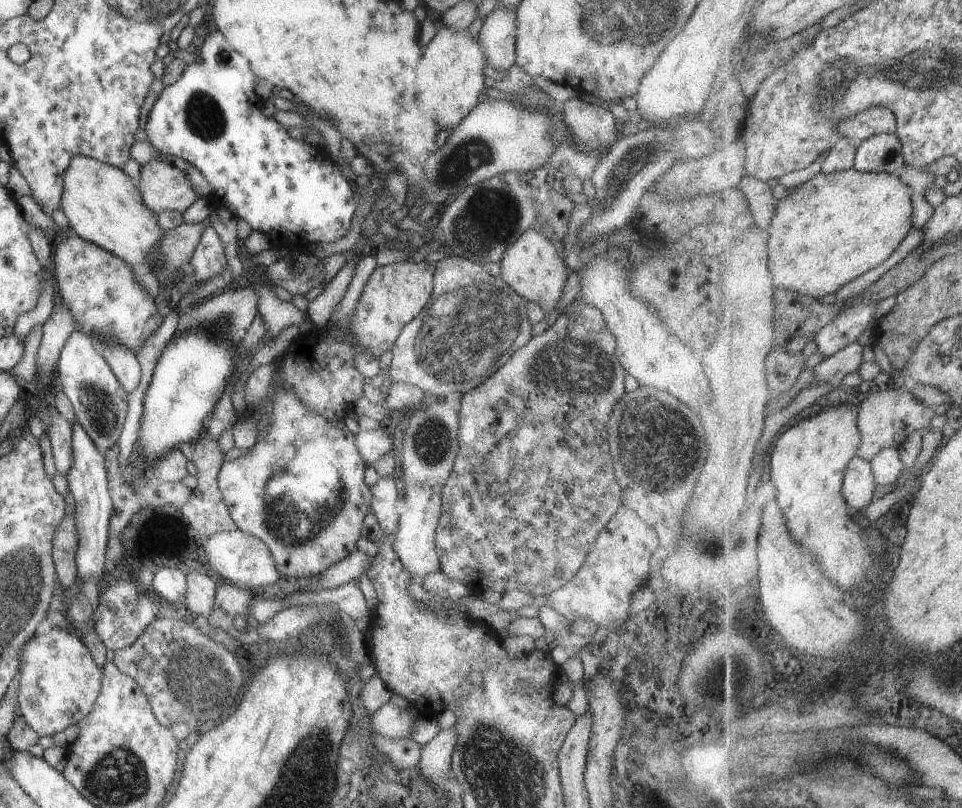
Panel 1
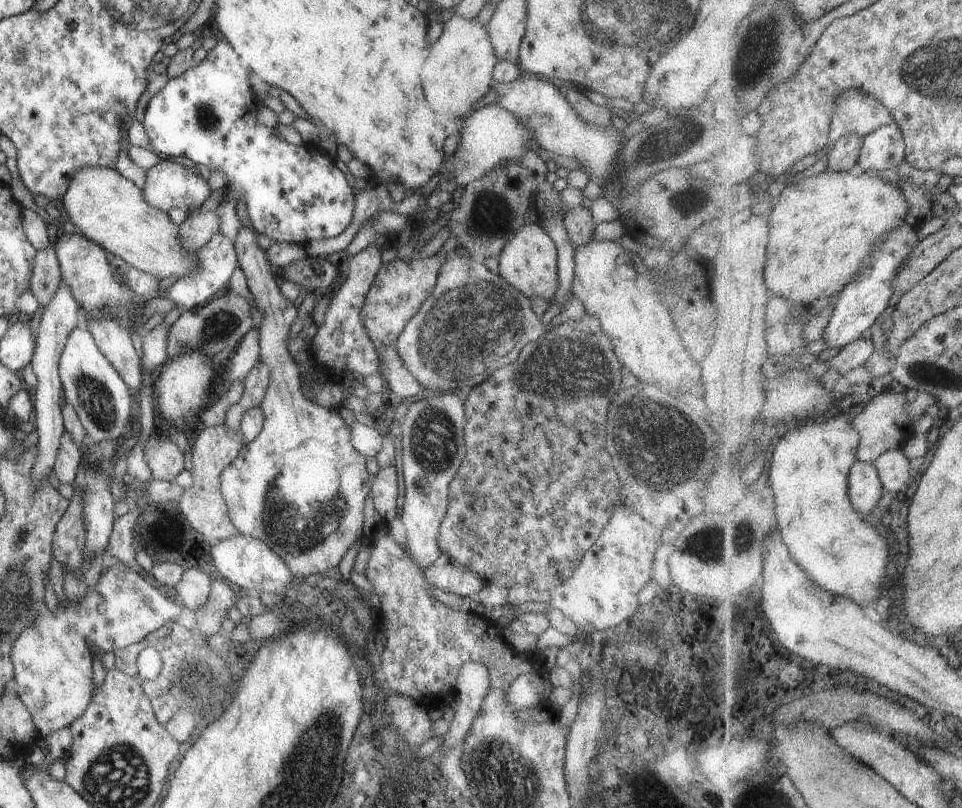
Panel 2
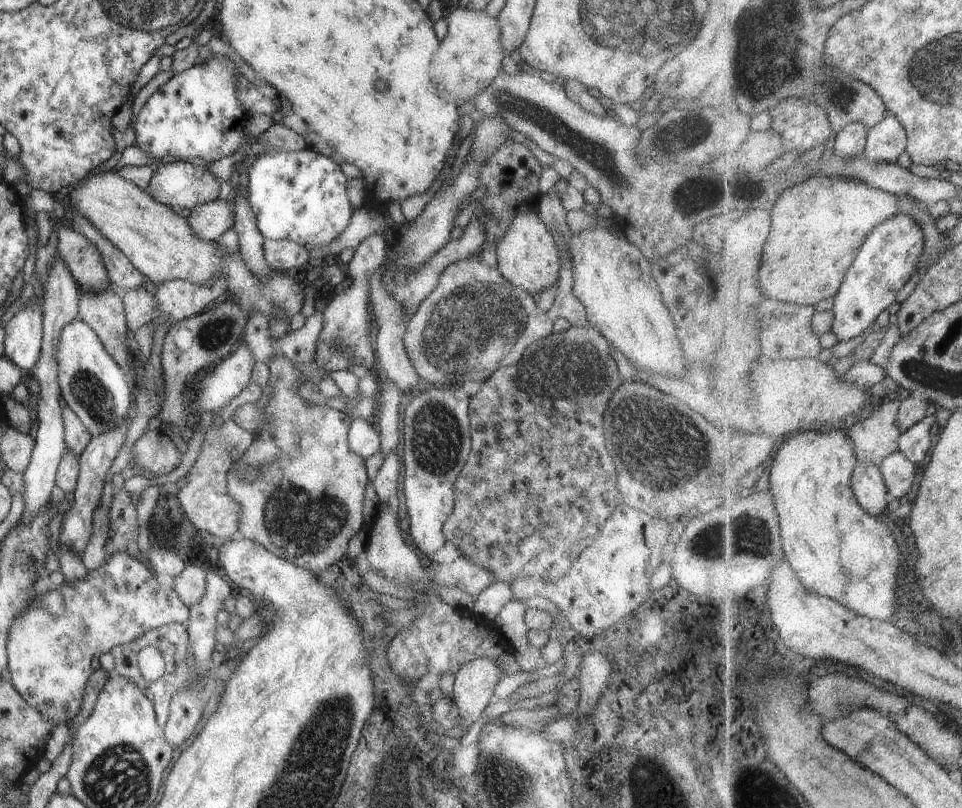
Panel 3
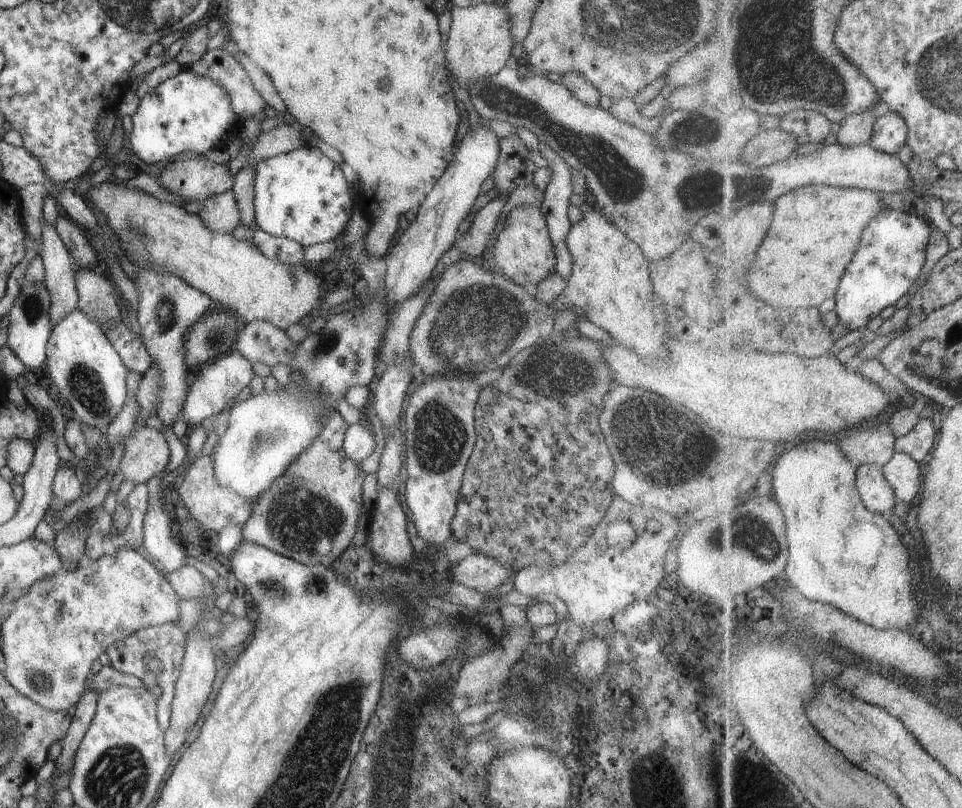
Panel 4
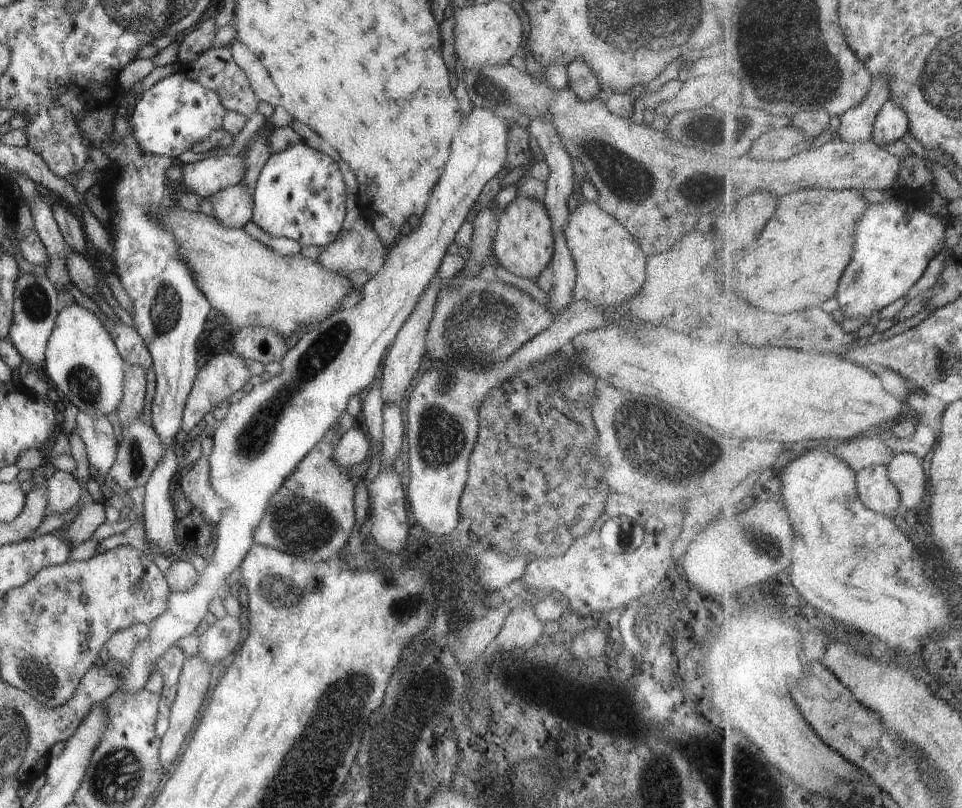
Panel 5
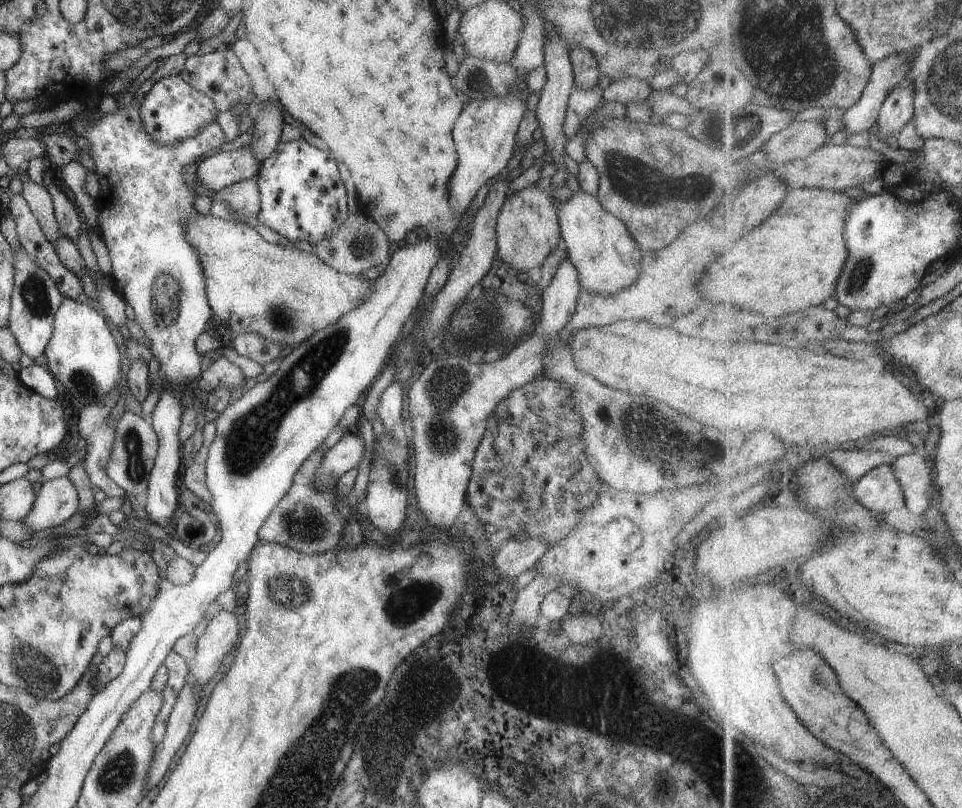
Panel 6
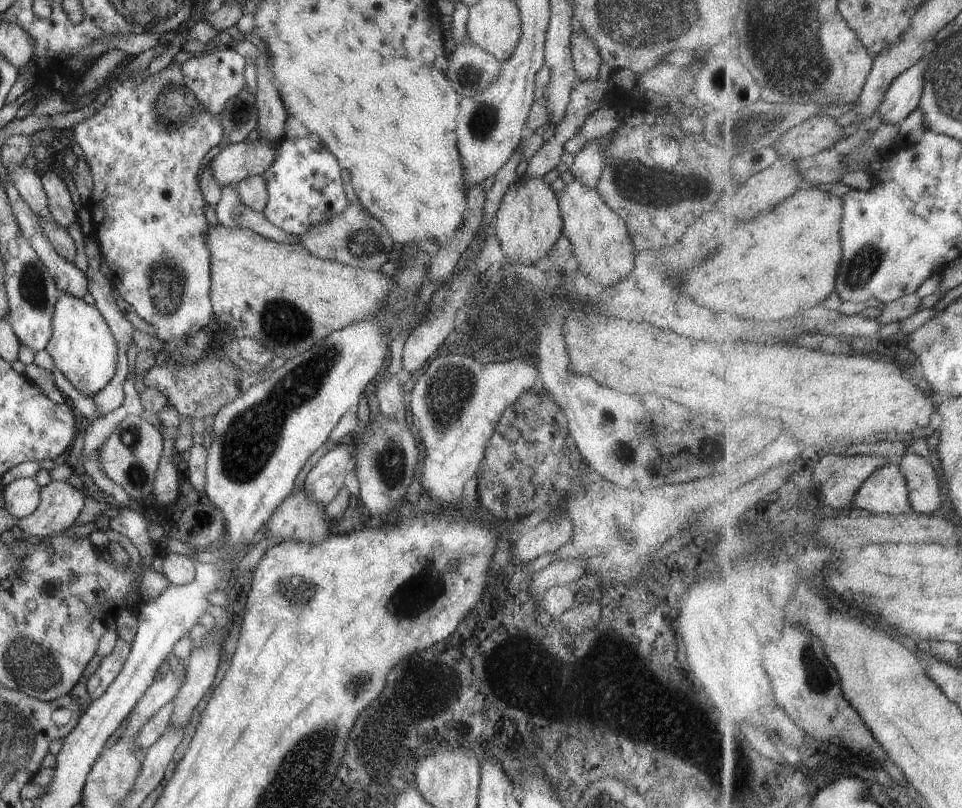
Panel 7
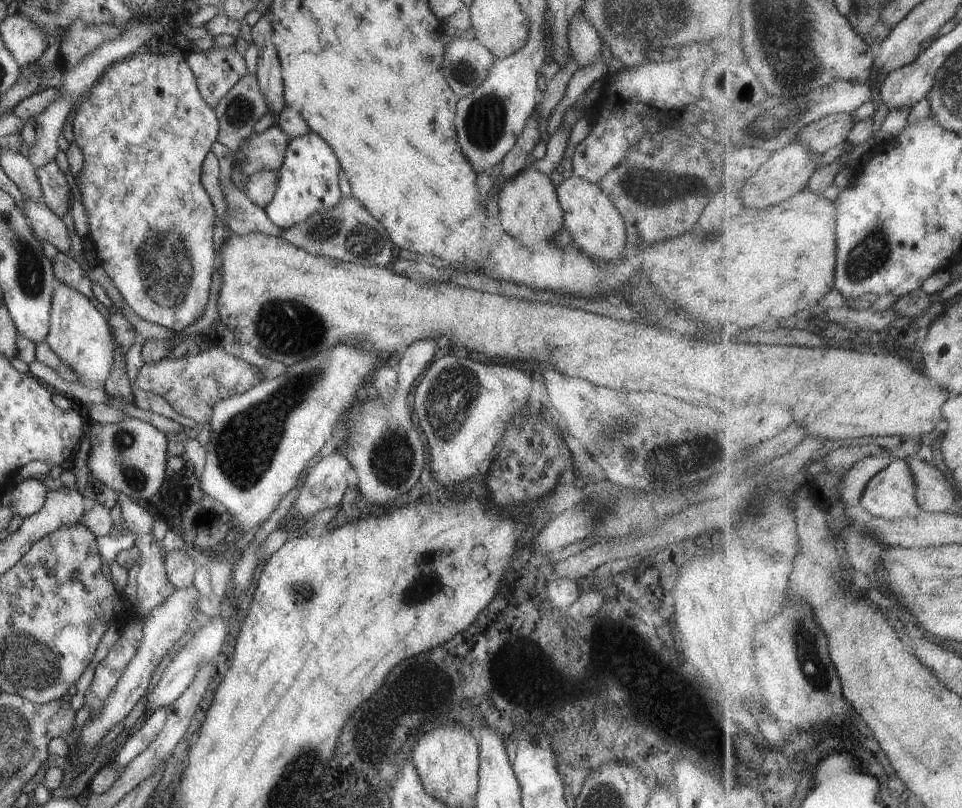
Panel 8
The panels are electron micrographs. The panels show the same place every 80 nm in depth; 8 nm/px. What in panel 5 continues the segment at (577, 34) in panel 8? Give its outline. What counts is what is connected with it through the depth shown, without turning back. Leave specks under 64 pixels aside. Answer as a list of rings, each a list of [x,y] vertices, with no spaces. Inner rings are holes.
[[[574,60],[565,67],[566,86],[579,100],[587,102],[597,97],[600,90],[597,77],[582,60]]]

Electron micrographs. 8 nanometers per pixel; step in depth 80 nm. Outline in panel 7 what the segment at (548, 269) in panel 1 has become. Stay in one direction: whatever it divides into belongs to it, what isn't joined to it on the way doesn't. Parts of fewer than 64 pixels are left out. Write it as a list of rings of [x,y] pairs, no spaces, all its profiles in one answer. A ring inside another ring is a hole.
[[[525,177],[514,181],[503,194],[495,216],[492,233],[499,240],[501,252],[513,268],[539,263],[562,234],[563,224],[556,194],[542,177]]]

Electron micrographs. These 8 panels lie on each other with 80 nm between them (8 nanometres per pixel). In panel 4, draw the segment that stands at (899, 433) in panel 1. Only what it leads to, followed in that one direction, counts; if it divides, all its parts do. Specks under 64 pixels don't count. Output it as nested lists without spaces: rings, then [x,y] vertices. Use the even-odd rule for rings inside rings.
[[[890,418],[887,423],[879,423],[877,426],[855,427],[851,434],[845,434],[845,436],[839,438],[837,442],[840,449],[852,460],[857,468],[868,464],[880,465],[883,468],[895,456],[896,440],[898,438],[891,429],[889,422]]]

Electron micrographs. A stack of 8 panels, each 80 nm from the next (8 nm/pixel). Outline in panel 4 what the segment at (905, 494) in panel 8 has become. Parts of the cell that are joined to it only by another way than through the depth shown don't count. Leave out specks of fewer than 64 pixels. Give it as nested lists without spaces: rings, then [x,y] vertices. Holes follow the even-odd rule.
[[[868,464],[856,469],[856,485],[860,492],[864,505],[877,515],[888,516],[893,511],[893,506],[897,503],[897,495],[894,488],[885,478],[883,468],[880,465]]]

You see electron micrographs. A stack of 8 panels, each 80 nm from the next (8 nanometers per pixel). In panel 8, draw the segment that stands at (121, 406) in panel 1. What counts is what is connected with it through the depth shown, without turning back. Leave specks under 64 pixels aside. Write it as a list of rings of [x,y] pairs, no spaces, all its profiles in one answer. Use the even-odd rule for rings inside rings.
[[[55,281],[51,294],[49,329],[44,342],[59,358],[66,371],[69,368],[73,370],[80,384],[97,388],[103,386],[111,372],[113,340],[110,327],[99,314],[100,310],[95,303],[63,282]]]

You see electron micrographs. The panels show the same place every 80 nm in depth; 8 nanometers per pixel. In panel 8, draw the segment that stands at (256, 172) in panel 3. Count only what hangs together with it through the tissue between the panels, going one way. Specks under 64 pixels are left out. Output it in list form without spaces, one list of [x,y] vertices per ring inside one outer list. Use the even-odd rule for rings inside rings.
[[[313,132],[293,138],[287,142],[281,166],[277,168],[277,190],[272,200],[262,208],[267,219],[279,229],[300,224],[309,214],[333,208],[341,198],[337,175],[340,165],[333,156],[329,144]]]

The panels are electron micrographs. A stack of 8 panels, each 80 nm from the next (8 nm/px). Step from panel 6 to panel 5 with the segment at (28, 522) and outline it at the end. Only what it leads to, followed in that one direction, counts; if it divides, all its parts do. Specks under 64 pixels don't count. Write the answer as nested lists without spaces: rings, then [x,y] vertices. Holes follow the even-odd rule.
[[[56,470],[45,480],[44,518],[49,513],[63,514],[73,507],[81,494],[81,486],[73,474]]]

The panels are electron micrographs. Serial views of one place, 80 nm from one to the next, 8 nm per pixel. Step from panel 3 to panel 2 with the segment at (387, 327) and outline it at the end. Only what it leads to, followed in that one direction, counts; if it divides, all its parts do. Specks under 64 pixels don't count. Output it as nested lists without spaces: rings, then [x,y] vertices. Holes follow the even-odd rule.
[[[394,343],[384,347],[379,359],[384,362],[387,369],[387,386],[391,390],[391,396],[397,404],[403,400],[410,401],[421,394],[422,386],[403,366],[401,359],[397,356]]]

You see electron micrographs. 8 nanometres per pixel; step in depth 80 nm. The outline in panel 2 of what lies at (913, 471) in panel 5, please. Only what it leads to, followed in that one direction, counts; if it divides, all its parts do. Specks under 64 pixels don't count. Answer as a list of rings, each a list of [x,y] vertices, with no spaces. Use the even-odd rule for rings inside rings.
[[[901,449],[884,452],[874,464],[886,491],[903,492],[905,490],[911,476],[909,472],[911,468],[909,468],[907,455]]]

